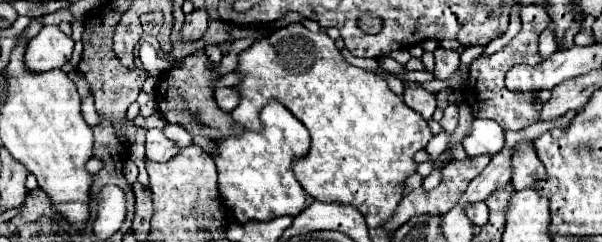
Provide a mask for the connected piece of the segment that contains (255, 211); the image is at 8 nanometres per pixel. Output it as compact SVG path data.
M270 100L260 110L262 130L244 130L234 136L212 140L218 154L212 154L218 168L218 190L224 204L234 210L240 224L248 220L272 220L284 214L300 214L306 192L292 172L292 160L308 152L310 134L278 100Z

